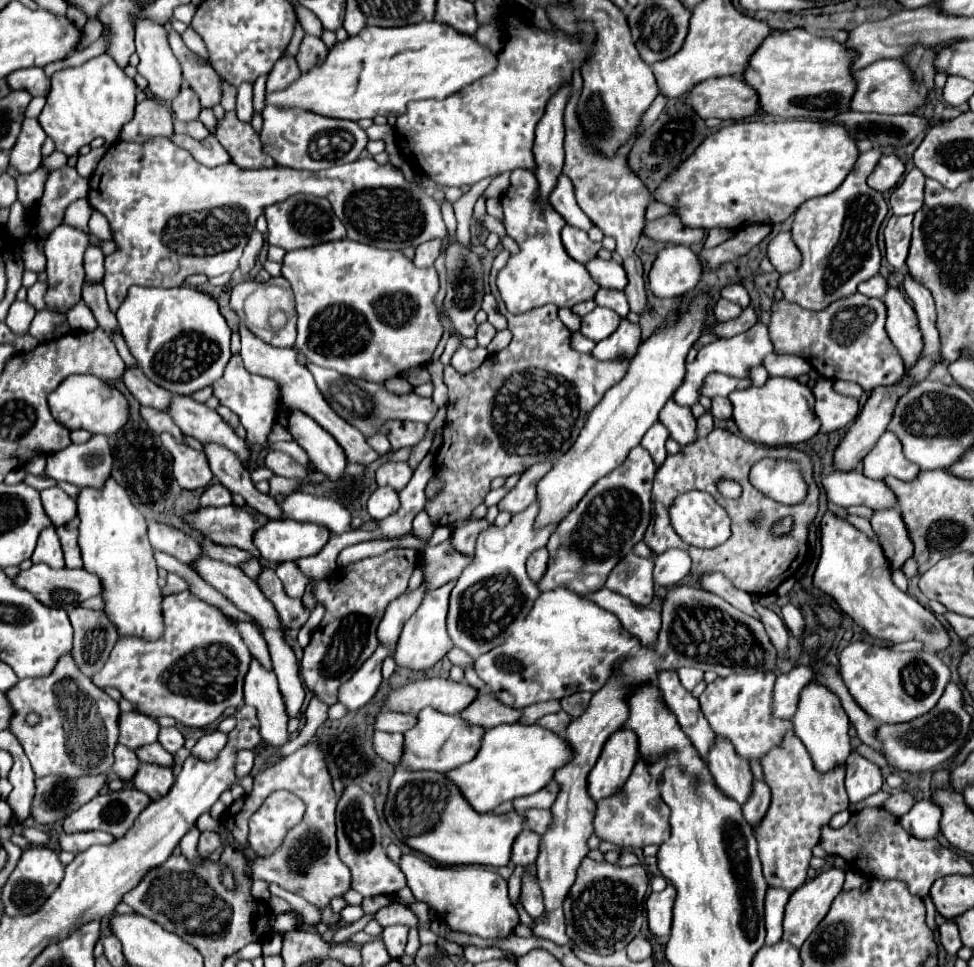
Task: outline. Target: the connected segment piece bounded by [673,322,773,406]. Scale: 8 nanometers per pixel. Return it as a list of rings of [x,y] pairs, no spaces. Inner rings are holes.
[[[757,322],[753,328],[749,328],[747,332],[743,334],[737,334],[729,340],[715,340],[707,346],[703,346],[697,354],[697,358],[687,364],[687,374],[685,374],[685,380],[683,384],[677,388],[675,392],[675,402],[681,404],[681,406],[693,406],[697,400],[699,400],[699,388],[703,386],[703,380],[707,374],[711,372],[723,372],[723,374],[729,374],[729,376],[735,376],[735,378],[747,378],[749,374],[749,368],[753,366],[759,366],[763,362],[763,358],[773,352],[773,344],[769,340],[768,326],[763,322]]]

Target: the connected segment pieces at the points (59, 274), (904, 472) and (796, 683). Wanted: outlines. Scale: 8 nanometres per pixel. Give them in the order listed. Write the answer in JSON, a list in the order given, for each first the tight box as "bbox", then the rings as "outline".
[{"bbox":[45,226,89,314],"outline":[[[57,226],[47,242],[45,242],[45,256],[47,256],[47,292],[45,292],[45,304],[47,310],[65,314],[69,308],[73,308],[81,300],[81,286],[85,282],[85,270],[83,270],[83,254],[89,246],[87,234],[81,230],[75,230],[71,226]]]},{"bbox":[863,432,919,480],"outline":[[[885,432],[875,448],[863,458],[863,474],[875,480],[895,476],[899,480],[915,480],[919,474],[917,464],[909,462],[903,454],[903,446],[893,432]]]},{"bbox":[773,666,813,720],"outline":[[[795,666],[787,674],[779,674],[773,688],[773,716],[781,720],[789,720],[799,702],[799,692],[805,684],[813,680],[813,672],[809,666]]]}]

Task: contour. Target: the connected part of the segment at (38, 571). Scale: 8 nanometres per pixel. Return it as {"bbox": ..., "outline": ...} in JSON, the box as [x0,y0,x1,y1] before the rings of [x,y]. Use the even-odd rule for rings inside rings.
{"bbox":[15,564,101,610],"outline":[[[33,564],[15,578],[15,584],[29,590],[43,604],[65,610],[101,594],[101,580],[85,568],[55,570],[47,564]]]}

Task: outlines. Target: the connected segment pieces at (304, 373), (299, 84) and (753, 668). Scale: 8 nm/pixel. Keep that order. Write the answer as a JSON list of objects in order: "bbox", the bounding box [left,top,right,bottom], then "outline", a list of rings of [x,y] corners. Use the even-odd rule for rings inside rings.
[{"bbox":[241,326,381,466],"outline":[[[241,326],[241,358],[245,362],[245,368],[253,374],[277,380],[277,386],[281,388],[281,400],[287,408],[297,408],[305,414],[309,414],[317,424],[321,424],[337,442],[339,446],[345,450],[347,454],[347,462],[361,462],[365,466],[369,466],[371,462],[379,460],[381,454],[377,454],[367,442],[365,436],[361,436],[361,432],[357,432],[357,428],[353,428],[351,424],[345,424],[345,420],[341,420],[325,402],[325,398],[321,396],[319,388],[315,386],[315,380],[311,376],[311,372],[301,366],[297,362],[297,352],[293,348],[275,348],[263,340],[259,340],[257,336],[253,336],[245,326]]]},{"bbox":[271,20,497,120],"outline":[[[423,20],[417,24],[401,26],[401,28],[375,28],[367,26],[357,36],[347,38],[345,42],[337,42],[333,50],[329,50],[323,66],[305,72],[297,82],[293,82],[287,90],[271,94],[271,102],[281,108],[303,108],[331,118],[345,120],[361,120],[375,116],[401,116],[409,102],[429,100],[429,98],[445,98],[463,86],[475,82],[477,78],[493,72],[497,68],[497,52],[479,44],[475,36],[465,36],[447,24],[437,20]]]},{"bbox":[531,586,777,944],"outline":[[[679,586],[669,592],[663,602],[663,626],[653,646],[633,652],[609,678],[609,682],[593,694],[589,708],[583,716],[575,718],[565,730],[565,740],[573,746],[573,760],[555,772],[555,780],[561,784],[561,792],[551,808],[553,828],[543,836],[541,852],[537,858],[537,878],[545,896],[545,916],[533,920],[531,932],[539,938],[553,940],[555,944],[569,944],[563,920],[563,900],[573,886],[577,868],[587,856],[587,840],[593,834],[595,802],[587,794],[587,774],[595,766],[607,738],[621,728],[629,716],[627,696],[633,686],[643,682],[655,682],[659,670],[677,670],[681,666],[699,668],[703,672],[713,670],[719,676],[729,674],[753,674],[759,670],[773,670],[777,666],[775,648],[763,628],[763,624],[741,610],[733,608],[723,598],[693,586]]]}]

